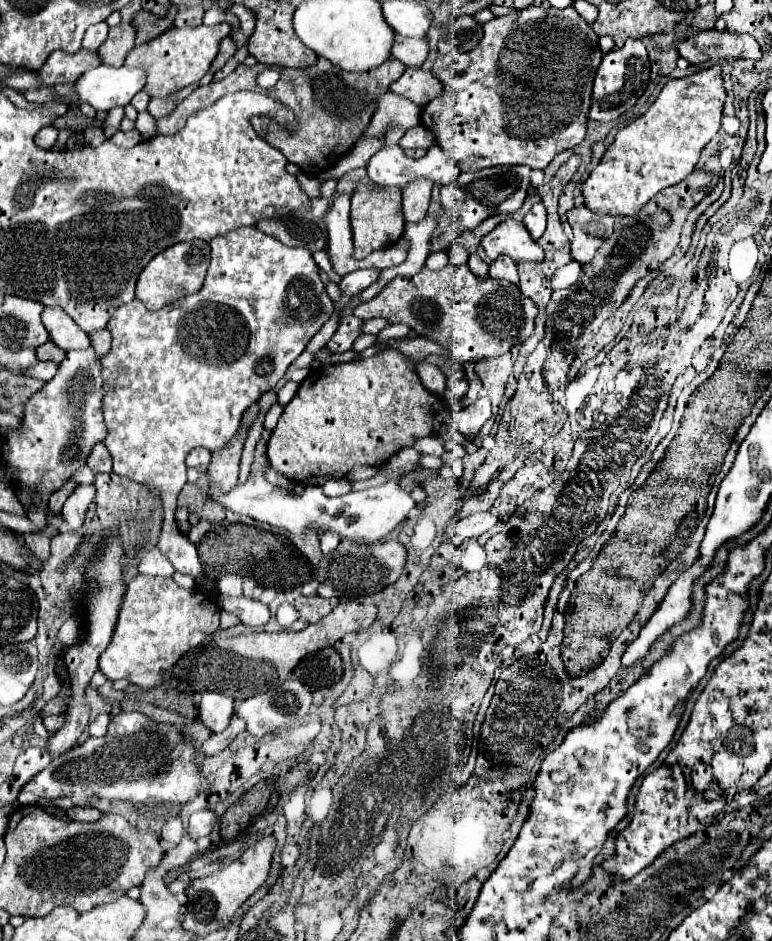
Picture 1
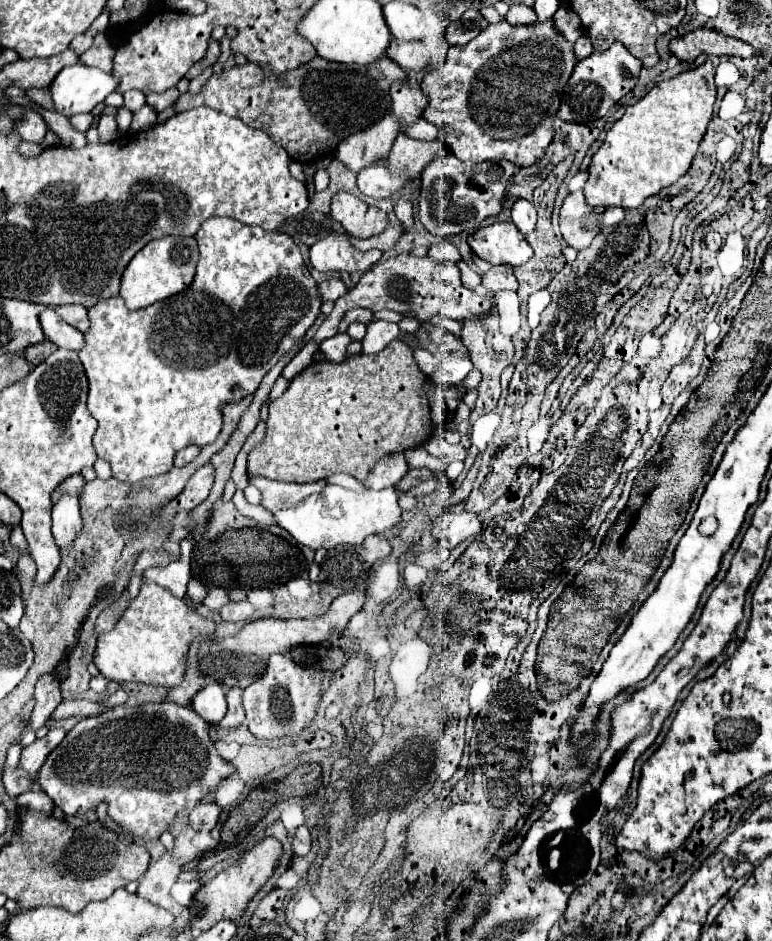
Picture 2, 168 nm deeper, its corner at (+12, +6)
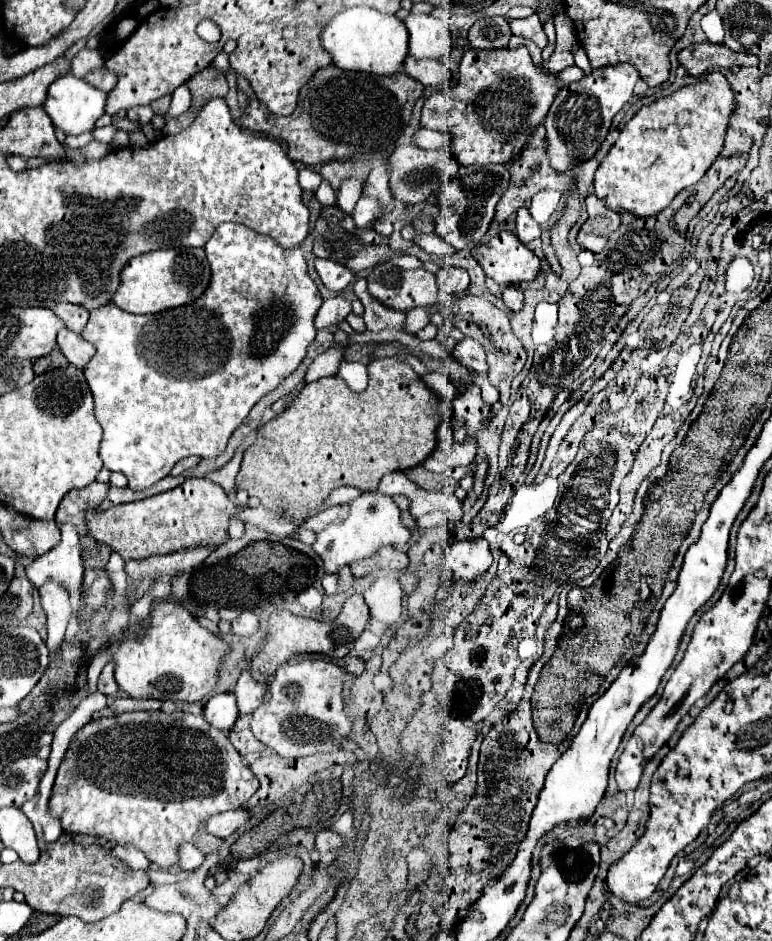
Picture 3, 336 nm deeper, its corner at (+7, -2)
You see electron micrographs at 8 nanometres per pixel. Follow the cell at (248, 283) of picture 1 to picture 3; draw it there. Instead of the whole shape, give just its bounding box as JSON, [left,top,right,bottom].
[83,224,323,490]

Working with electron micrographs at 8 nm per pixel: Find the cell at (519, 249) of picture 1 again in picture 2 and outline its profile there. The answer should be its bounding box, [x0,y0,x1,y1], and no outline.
[468,222,532,266]

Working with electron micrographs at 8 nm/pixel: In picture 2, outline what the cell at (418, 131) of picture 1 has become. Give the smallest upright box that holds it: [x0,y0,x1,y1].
[406,118,438,140]

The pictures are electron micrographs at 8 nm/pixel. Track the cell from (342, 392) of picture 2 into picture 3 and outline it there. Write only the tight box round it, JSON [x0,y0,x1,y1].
[237,358,453,510]

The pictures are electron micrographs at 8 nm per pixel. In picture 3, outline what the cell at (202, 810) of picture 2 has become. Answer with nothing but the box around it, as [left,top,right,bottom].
[203,810,249,838]

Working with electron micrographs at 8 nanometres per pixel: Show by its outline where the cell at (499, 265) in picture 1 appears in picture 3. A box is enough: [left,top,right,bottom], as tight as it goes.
[503,286,523,312]

